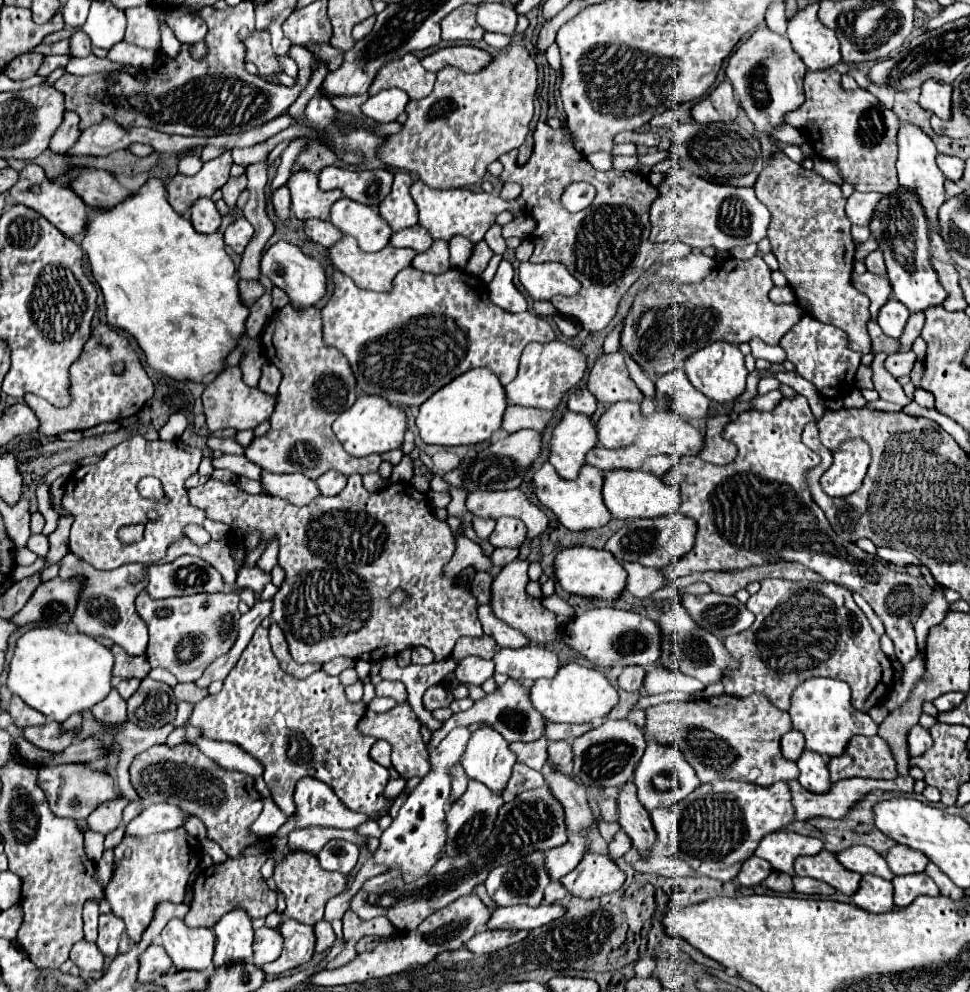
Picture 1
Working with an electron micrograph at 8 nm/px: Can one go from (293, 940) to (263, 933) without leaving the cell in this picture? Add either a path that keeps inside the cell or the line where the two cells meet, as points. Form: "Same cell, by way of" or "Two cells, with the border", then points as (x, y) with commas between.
Two cells, with the border (261, 966), (274, 962), (280, 956), (284, 946), (284, 936), (280, 933), (280, 930)

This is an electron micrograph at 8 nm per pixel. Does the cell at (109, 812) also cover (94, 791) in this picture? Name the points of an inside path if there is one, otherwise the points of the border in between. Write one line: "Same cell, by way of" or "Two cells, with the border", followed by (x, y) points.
Two cells, with the border (83, 824), (88, 815), (91, 815), (92, 811), (95, 811), (100, 805), (119, 799), (121, 796)

